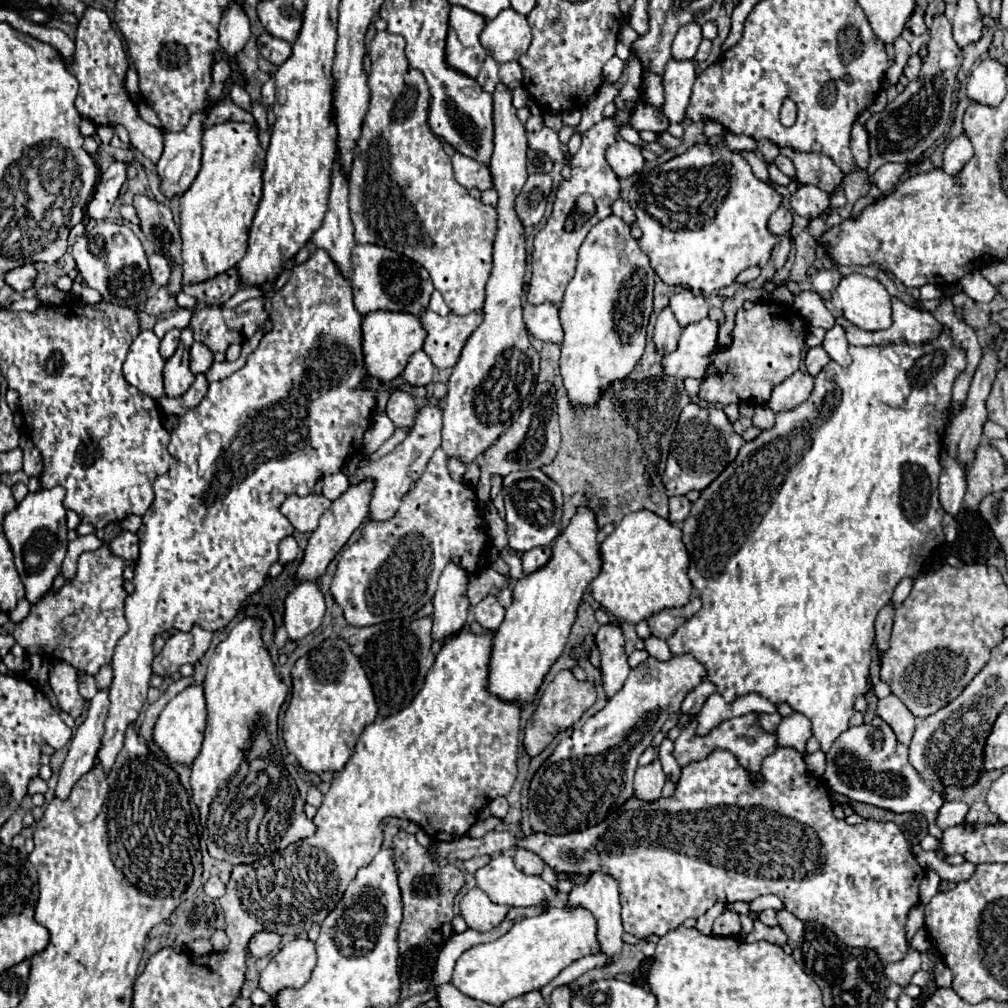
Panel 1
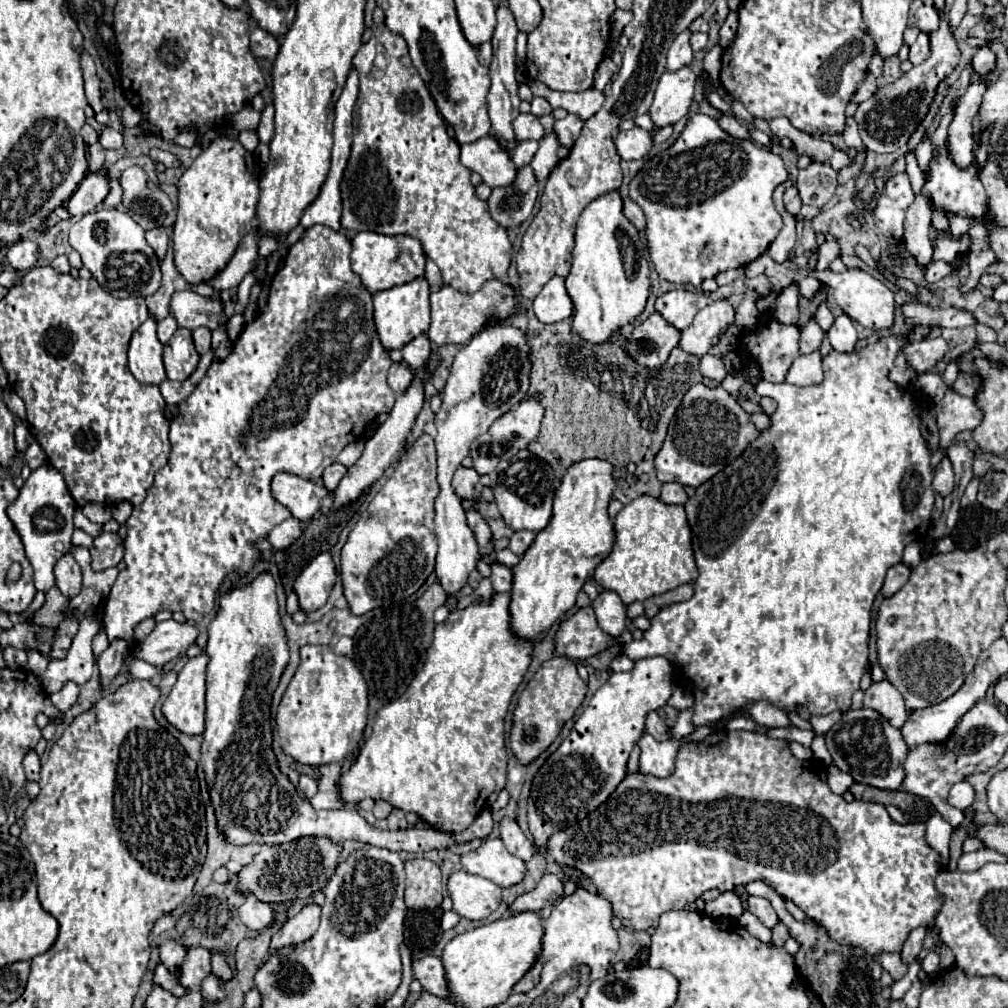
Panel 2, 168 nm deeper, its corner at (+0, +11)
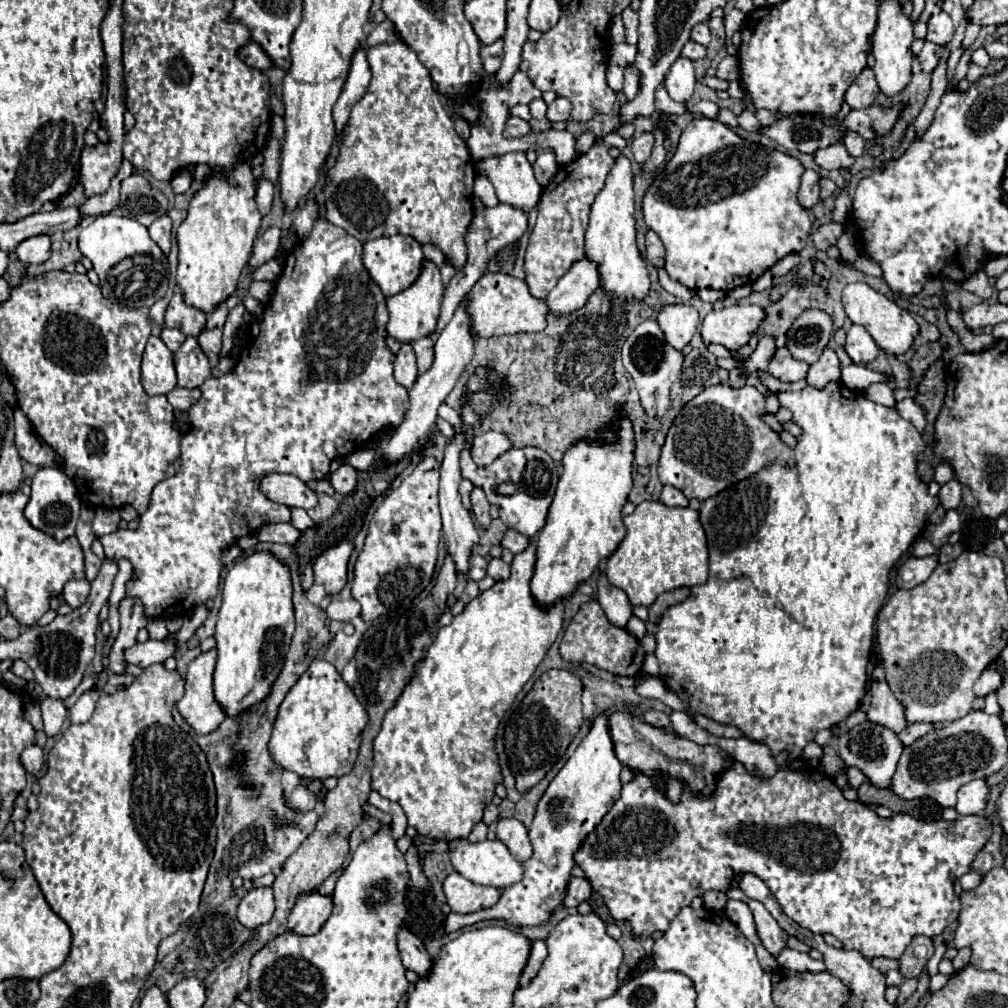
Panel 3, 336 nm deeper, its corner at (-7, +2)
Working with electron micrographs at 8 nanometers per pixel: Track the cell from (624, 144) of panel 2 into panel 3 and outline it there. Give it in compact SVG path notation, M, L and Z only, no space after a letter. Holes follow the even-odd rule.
M644 132L632 140L632 154L634 154L634 160L638 164L644 164L650 158L652 144L654 144L654 138L650 132Z

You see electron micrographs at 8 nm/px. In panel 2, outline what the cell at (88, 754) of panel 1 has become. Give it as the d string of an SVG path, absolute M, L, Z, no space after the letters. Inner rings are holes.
M115 639L109 643L109 647L99 655L97 665L101 671L101 683L109 685L113 677L117 677L121 665L123 665L123 657L125 653L129 653L129 643L125 639Z

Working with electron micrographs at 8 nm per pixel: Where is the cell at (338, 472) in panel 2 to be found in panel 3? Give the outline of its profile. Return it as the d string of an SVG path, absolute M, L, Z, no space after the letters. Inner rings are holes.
M342 464L336 472L332 472L330 484L334 486L334 490L338 494L346 496L346 494L350 494L356 488L356 484L358 484L358 472L350 464Z

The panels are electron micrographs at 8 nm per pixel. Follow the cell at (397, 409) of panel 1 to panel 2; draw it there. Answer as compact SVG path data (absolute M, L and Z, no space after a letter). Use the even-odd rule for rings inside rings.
M393 363L393 365L389 367L387 383L389 383L389 387L391 387L397 395L401 395L401 393L411 385L411 381L413 381L413 371L407 369L407 365L403 365L403 363Z

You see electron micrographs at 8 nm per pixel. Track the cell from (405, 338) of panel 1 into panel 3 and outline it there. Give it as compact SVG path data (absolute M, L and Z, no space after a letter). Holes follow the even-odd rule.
M426 260L418 280L410 288L406 288L406 290L402 290L396 296L390 296L386 300L388 312L390 312L390 320L386 324L388 336L396 338L400 344L412 344L418 338L430 336L436 330L442 294L444 294L444 286L442 286L442 280L440 280L440 270L432 262Z

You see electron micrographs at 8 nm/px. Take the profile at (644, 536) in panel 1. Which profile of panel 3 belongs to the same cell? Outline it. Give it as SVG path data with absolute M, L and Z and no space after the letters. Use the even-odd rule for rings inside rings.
M642 502L636 510L624 518L626 536L620 542L618 550L608 558L604 576L608 582L628 594L632 606L650 606L662 592L676 590L682 586L696 586L708 580L708 548L706 548L706 534L700 526L698 512L692 508L668 508L662 502Z

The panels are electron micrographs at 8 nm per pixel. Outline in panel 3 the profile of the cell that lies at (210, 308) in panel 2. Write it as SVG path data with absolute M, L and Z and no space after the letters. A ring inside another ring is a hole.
M178 292L172 296L172 300L168 304L166 326L182 330L186 336L198 338L202 328L206 326L206 314L194 306L188 306L184 296Z

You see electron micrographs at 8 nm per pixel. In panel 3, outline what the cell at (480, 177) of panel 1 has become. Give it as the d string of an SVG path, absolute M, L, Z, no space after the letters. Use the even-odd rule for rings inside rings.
M524 152L476 160L476 172L494 184L496 196L504 204L530 212L540 200L542 188L536 182L532 166L526 160Z

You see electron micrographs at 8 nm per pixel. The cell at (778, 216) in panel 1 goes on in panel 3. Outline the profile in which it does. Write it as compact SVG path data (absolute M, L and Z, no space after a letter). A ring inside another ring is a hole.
M806 170L802 174L802 184L798 190L798 204L806 210L810 210L818 202L818 192L820 192L818 178L820 178L820 174L816 170Z

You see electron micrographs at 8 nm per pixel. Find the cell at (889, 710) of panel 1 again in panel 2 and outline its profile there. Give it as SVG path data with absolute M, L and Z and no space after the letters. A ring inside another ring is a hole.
M887 679L871 683L871 687L865 691L863 705L881 713L893 727L903 727L903 723L907 721L907 709L903 697Z

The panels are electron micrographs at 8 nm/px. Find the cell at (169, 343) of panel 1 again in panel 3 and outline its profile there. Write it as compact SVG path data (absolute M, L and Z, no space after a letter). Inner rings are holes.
M164 328L162 334L160 334L160 338L164 340L164 344L166 344L172 352L176 352L176 350L180 348L180 344L186 340L186 336L184 336L180 330L176 330L176 328Z

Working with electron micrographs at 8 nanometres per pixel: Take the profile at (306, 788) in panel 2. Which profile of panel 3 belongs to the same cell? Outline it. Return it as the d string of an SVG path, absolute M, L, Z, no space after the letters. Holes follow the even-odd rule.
M300 784L300 786L296 786L292 792L288 792L286 794L286 802L294 808L294 810L300 810L300 812L308 812L308 810L314 810L314 806L316 806L316 796L304 786L304 784Z

